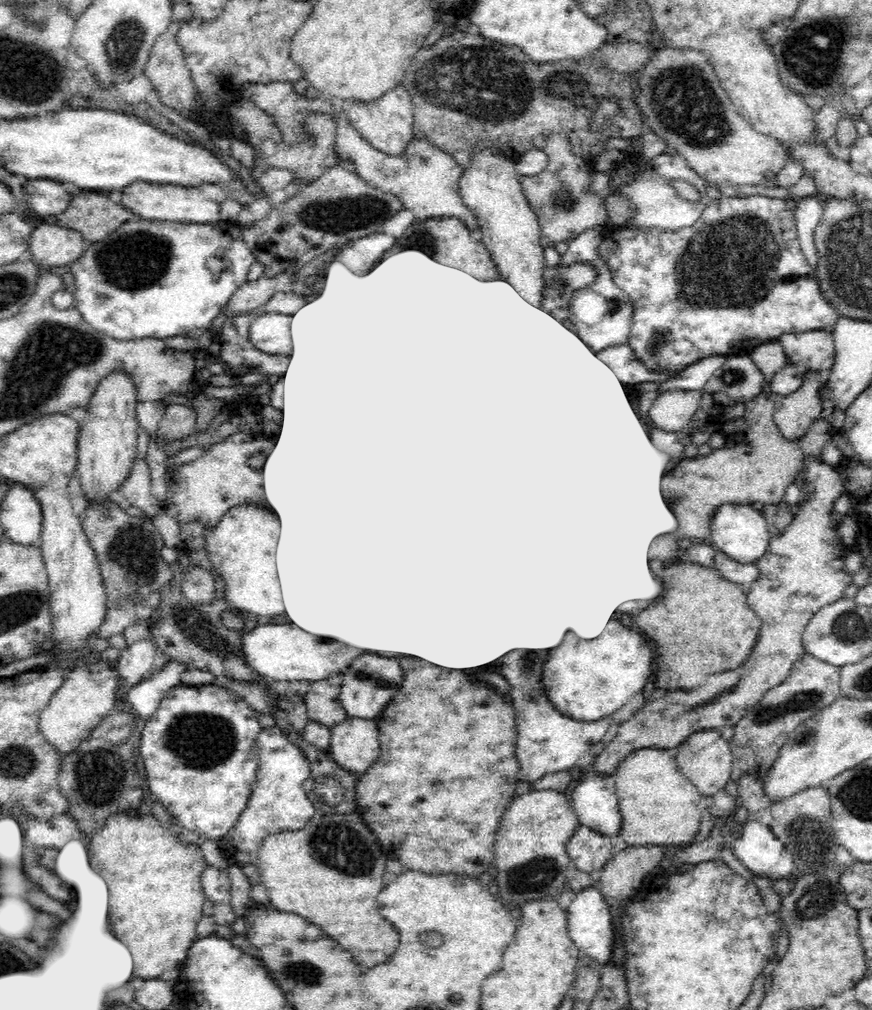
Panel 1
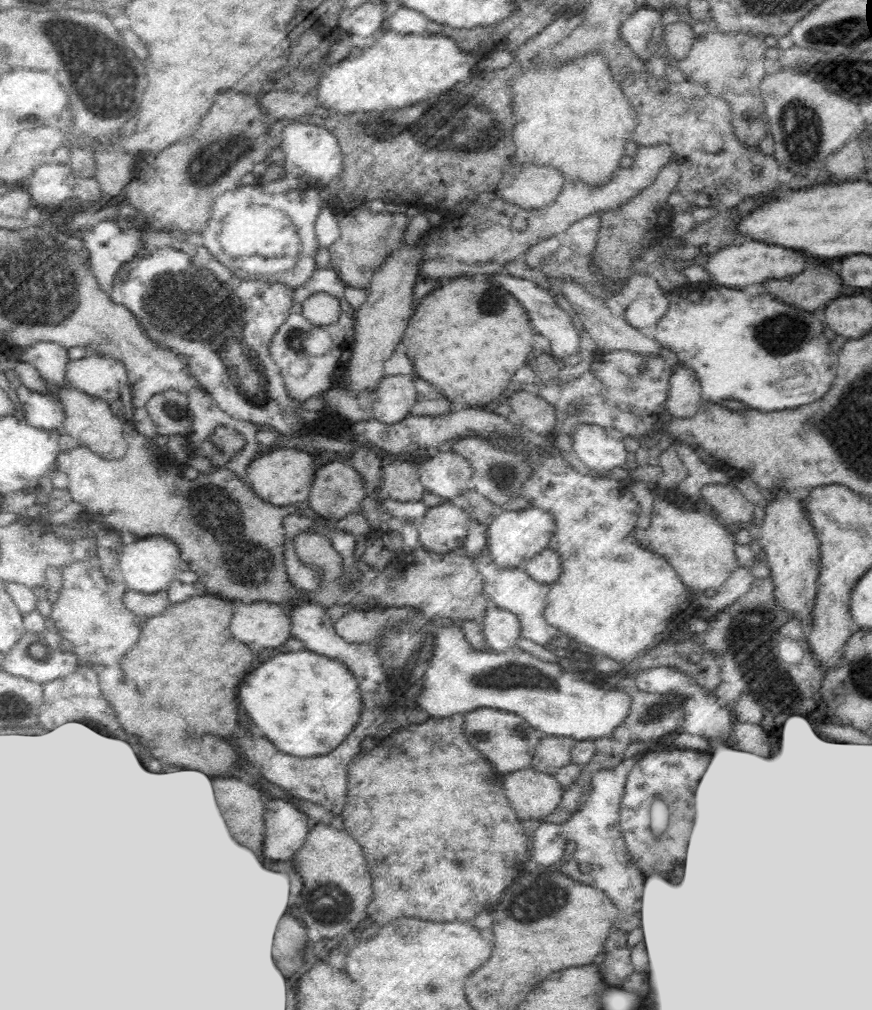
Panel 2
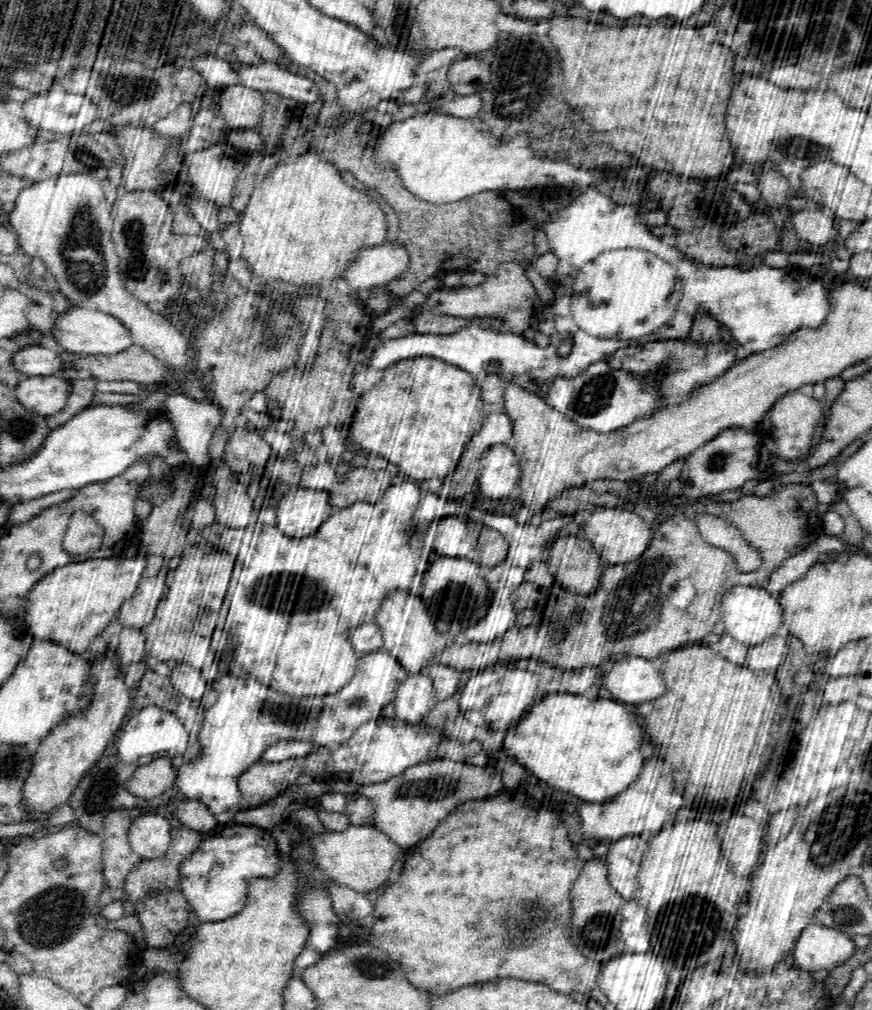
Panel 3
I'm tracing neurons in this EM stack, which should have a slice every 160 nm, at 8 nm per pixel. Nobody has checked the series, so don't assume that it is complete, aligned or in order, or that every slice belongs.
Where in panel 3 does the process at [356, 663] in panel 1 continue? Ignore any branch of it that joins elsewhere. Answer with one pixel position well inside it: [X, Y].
[407, 807]

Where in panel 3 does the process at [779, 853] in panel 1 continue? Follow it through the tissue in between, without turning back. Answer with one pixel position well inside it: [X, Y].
[818, 948]

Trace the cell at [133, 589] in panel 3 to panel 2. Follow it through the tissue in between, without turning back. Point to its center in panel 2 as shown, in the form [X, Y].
[851, 537]

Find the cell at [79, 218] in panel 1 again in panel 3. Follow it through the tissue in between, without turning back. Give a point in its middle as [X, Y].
[134, 364]

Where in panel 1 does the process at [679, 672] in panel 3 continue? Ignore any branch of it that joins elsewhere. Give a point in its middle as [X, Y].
[703, 626]

